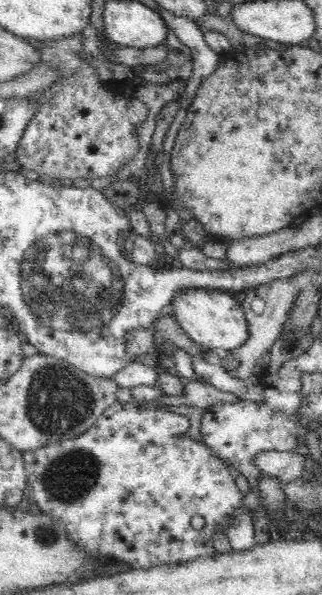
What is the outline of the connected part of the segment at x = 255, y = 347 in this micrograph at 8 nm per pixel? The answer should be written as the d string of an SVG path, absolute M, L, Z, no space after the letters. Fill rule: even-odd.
M298 275L294 278L287 278L271 283L263 284L262 286L254 288L254 291L249 292L242 303L243 312L248 322L248 341L237 349L227 351L224 358L220 360L219 365L222 366L232 377L236 379L248 379L256 367L256 361L264 356L264 353L271 350L274 343L281 335L283 323L286 321L287 313L294 305L294 299L301 292L302 287L306 282L304 276ZM255 298L260 298L264 301L264 310L262 313L255 313L252 310L252 301Z

